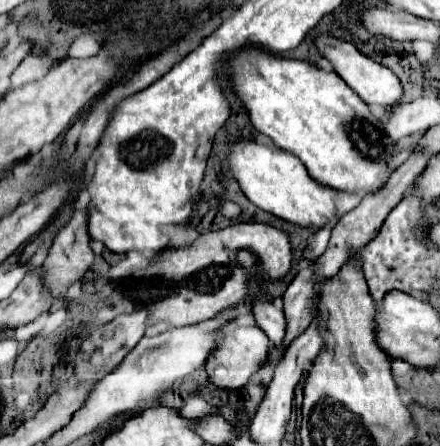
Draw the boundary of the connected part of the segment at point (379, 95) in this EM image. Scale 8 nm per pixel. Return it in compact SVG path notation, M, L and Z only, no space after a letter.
M317 35L315 37L315 47L319 49L319 53L333 65L335 73L369 105L379 105L379 107L391 107L395 103L399 103L401 95L403 95L403 87L399 83L399 79L383 65L375 63L373 59L365 57L353 43L337 39L333 35Z

